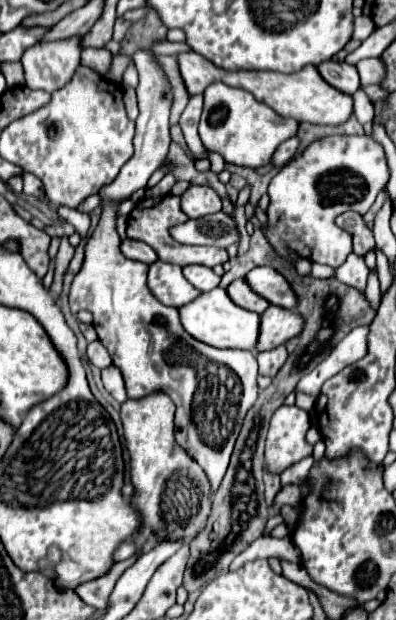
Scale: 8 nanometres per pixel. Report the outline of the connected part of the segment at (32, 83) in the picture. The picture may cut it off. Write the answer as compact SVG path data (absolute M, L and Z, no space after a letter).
M68 38L58 42L40 42L28 48L20 62L26 74L26 86L30 90L54 92L70 82L72 74L80 66L80 38Z

